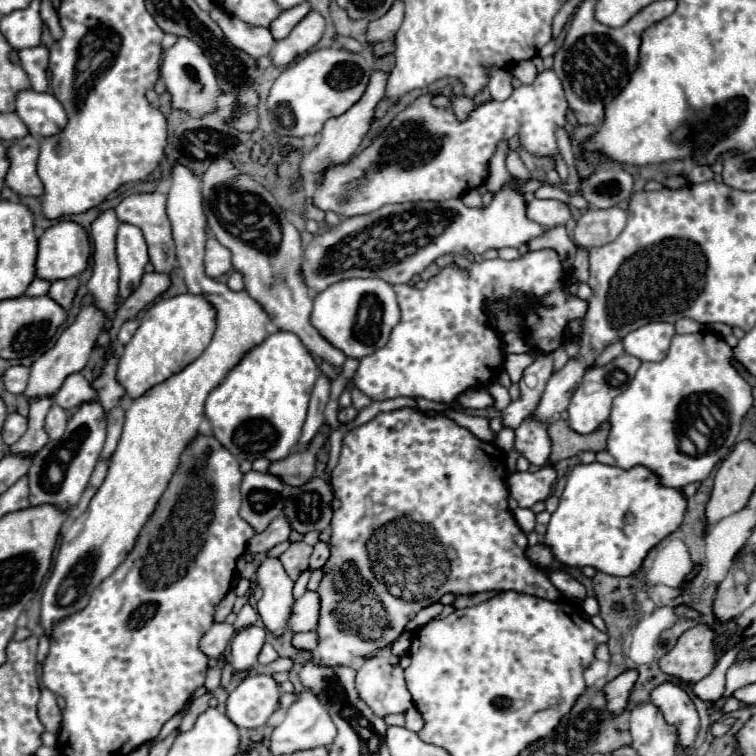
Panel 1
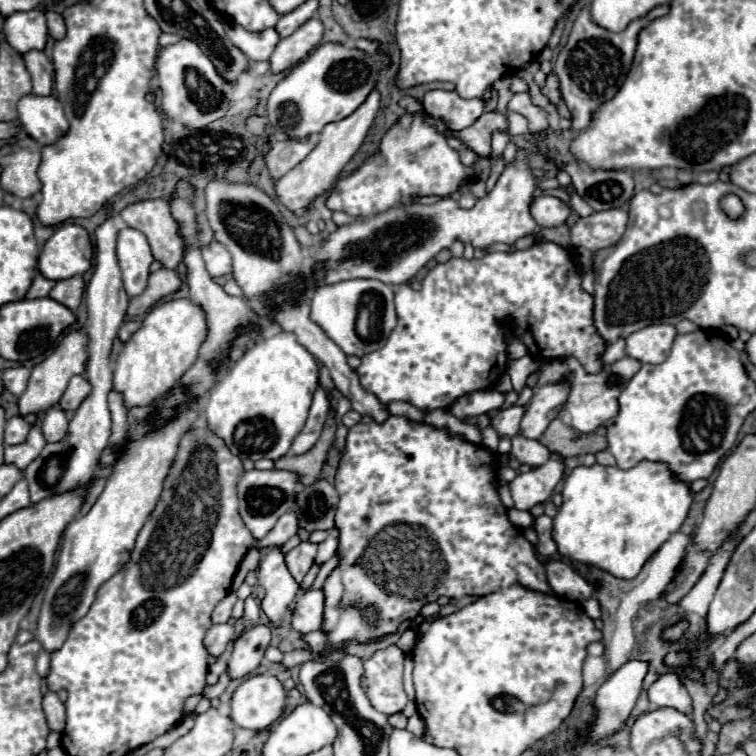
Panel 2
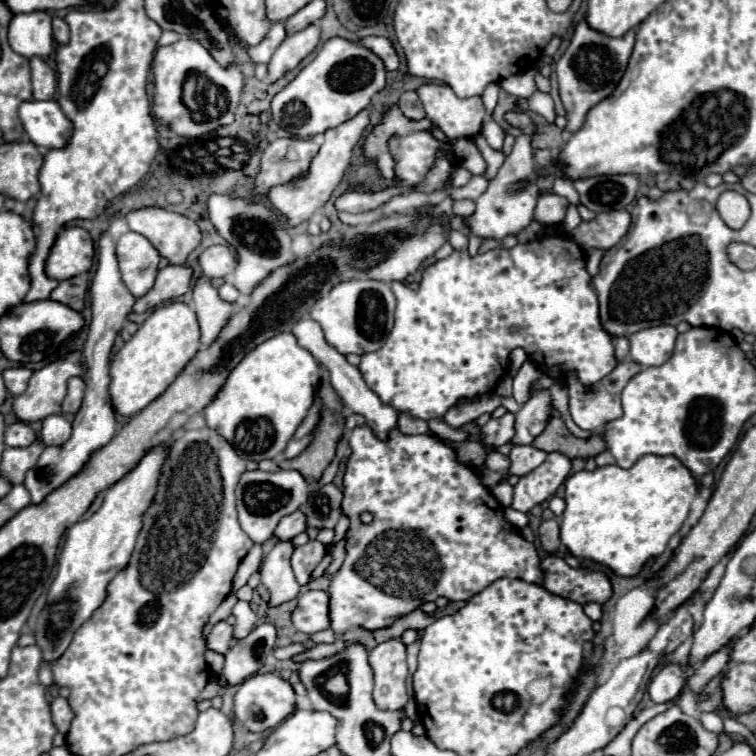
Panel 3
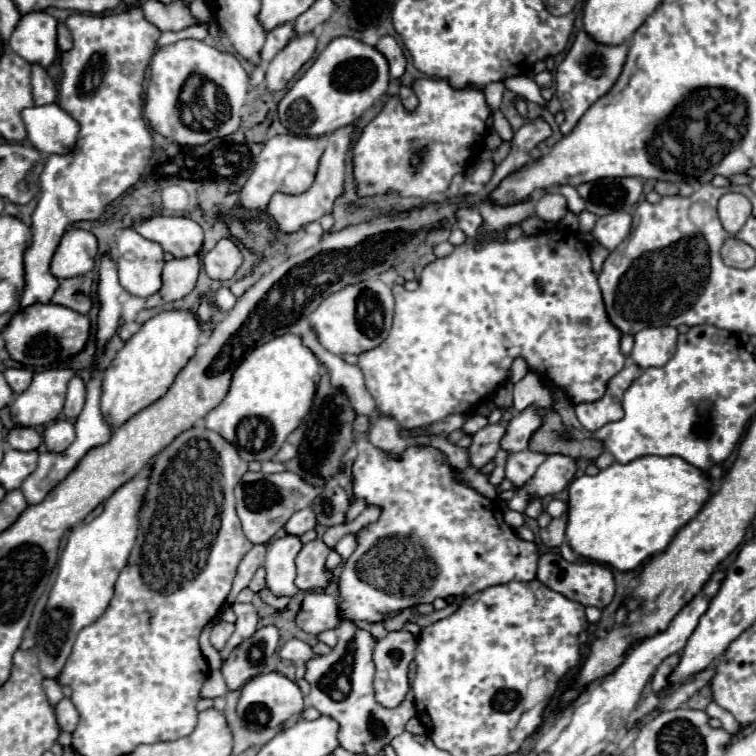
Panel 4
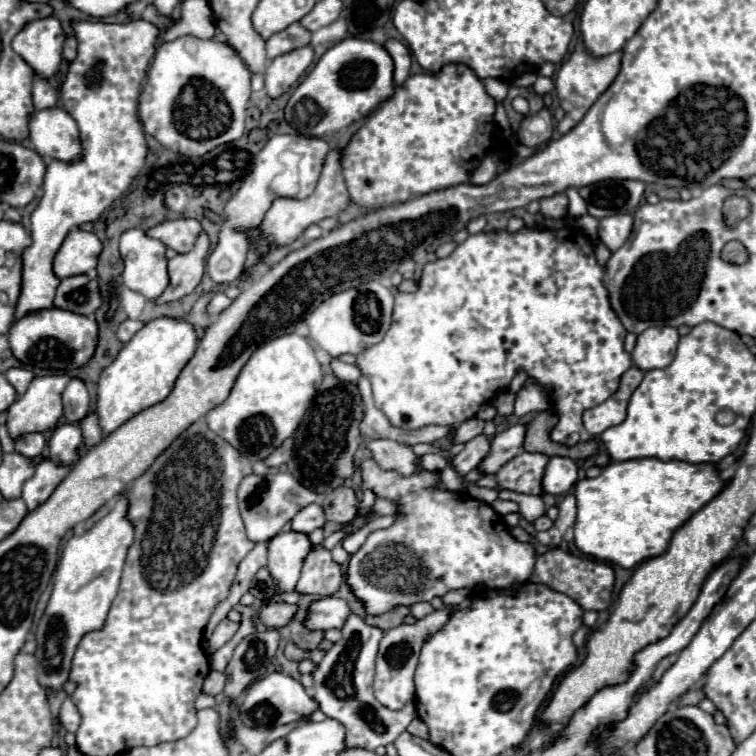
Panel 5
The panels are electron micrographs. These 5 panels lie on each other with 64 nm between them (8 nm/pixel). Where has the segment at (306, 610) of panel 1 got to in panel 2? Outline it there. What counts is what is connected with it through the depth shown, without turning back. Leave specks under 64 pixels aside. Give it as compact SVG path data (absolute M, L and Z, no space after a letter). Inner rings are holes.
M306 590L302 598L296 600L292 614L292 628L300 634L308 634L320 630L324 622L324 592L322 590Z

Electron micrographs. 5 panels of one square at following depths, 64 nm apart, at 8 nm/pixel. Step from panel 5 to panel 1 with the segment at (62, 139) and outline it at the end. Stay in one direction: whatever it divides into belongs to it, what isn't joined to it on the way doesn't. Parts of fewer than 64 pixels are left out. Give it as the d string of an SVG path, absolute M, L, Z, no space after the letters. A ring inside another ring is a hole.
M34 90L18 92L16 114L28 126L28 132L36 138L56 136L56 132L60 132L60 128L68 124L62 104L50 92L42 94Z

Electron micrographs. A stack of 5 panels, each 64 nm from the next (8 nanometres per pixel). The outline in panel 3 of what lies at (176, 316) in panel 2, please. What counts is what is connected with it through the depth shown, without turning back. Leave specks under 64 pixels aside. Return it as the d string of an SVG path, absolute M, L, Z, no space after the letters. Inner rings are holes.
M172 302L168 306L156 308L110 362L112 384L108 388L108 400L114 412L120 412L120 416L124 416L126 420L144 410L150 402L166 392L166 388L176 380L182 368L194 358L198 348L200 328L196 312L190 306L182 302Z

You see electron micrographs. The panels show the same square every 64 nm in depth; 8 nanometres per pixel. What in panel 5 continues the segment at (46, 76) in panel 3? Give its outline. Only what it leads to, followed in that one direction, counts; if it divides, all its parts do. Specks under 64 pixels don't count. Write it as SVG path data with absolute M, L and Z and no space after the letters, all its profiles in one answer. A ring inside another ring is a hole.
M36 76L34 78L34 88L32 88L32 100L34 100L36 110L54 108L56 102L58 102L58 92L48 84L48 80Z

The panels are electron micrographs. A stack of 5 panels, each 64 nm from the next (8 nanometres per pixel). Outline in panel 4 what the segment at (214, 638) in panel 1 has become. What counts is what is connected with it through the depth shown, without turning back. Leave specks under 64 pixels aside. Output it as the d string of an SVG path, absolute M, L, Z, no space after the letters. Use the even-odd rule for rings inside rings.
M220 622L220 624L216 624L214 628L212 628L212 634L210 634L210 642L212 642L212 646L216 648L216 650L222 650L224 648L224 644L228 642L228 638L232 636L232 632L234 632L234 624L228 624L228 622Z

